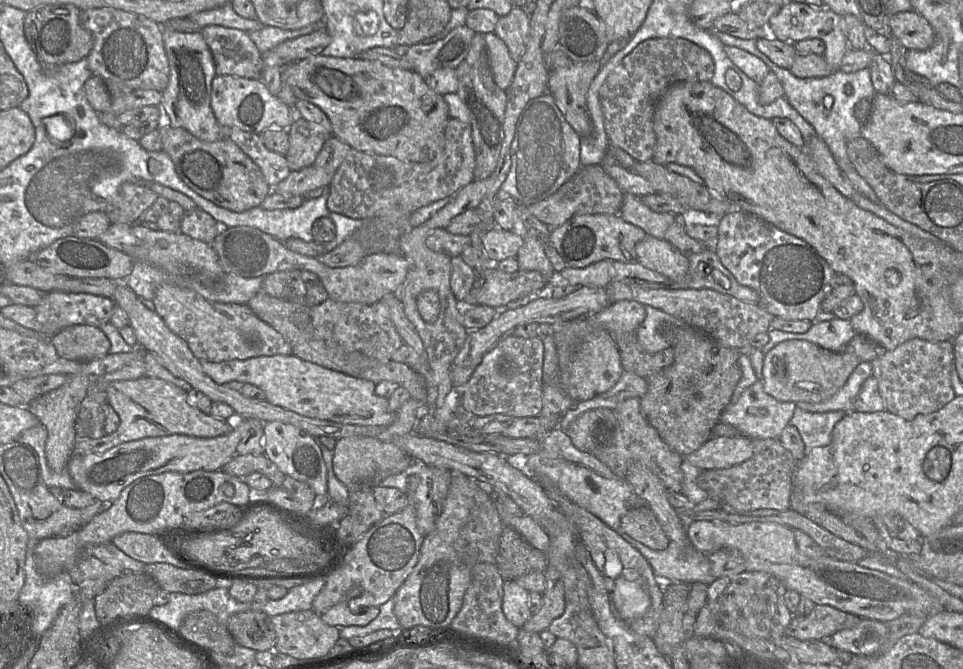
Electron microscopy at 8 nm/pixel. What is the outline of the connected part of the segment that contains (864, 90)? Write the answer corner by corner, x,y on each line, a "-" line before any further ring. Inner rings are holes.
722,32
713,33
723,43
723,45
740,48
761,59
778,77
784,89
784,97
790,105
815,129
816,135
827,144
839,168
851,181
856,193
850,198
850,200
856,206
874,214
875,216
885,220
887,223
909,233
914,237
932,242
940,242
940,240
931,233
902,220
882,205
873,189
869,186
865,179
857,173
849,160
847,144
861,135
862,127
862,124
854,115
855,106
862,99
872,100
873,96
876,94
872,84
869,67
852,73
846,73
838,69
826,77
798,78
794,76
790,70
778,67
765,54
759,51
756,46
757,40
736,38
-
846,85
851,85
853,88
852,93
849,95
845,92
-
827,95
833,98
833,104
830,109
827,109
824,106
824,98

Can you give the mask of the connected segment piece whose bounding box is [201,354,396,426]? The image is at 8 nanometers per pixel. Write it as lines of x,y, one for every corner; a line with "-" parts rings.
290,355
258,356
221,362
201,360
203,371
217,384
236,380
254,384
266,393
266,400
300,415
341,424
388,426
395,419
389,409
389,400
375,394
375,384

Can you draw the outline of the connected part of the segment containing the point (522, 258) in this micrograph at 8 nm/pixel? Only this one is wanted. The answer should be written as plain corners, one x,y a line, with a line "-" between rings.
523,233
524,243
517,254
519,270
538,271
548,281
553,273
553,267
547,259
544,243
534,234

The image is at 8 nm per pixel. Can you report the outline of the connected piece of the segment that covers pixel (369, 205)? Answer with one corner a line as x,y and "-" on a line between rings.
450,117
445,145
439,157
424,163
404,162
392,156
352,149
336,171
328,189
327,207
352,219
373,219
385,209
410,213
446,197
452,197
474,180
476,152
471,126

